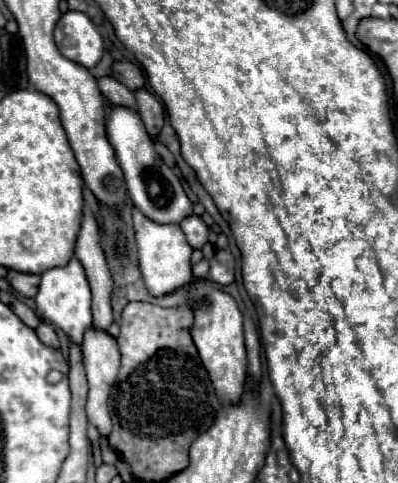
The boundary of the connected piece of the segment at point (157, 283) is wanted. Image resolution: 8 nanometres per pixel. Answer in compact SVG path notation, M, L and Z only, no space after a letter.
M134 209L134 231L136 231L140 271L142 271L146 289L152 297L166 297L192 281L192 265L190 265L192 247L188 245L180 225L154 223L148 217L144 217L138 209Z

